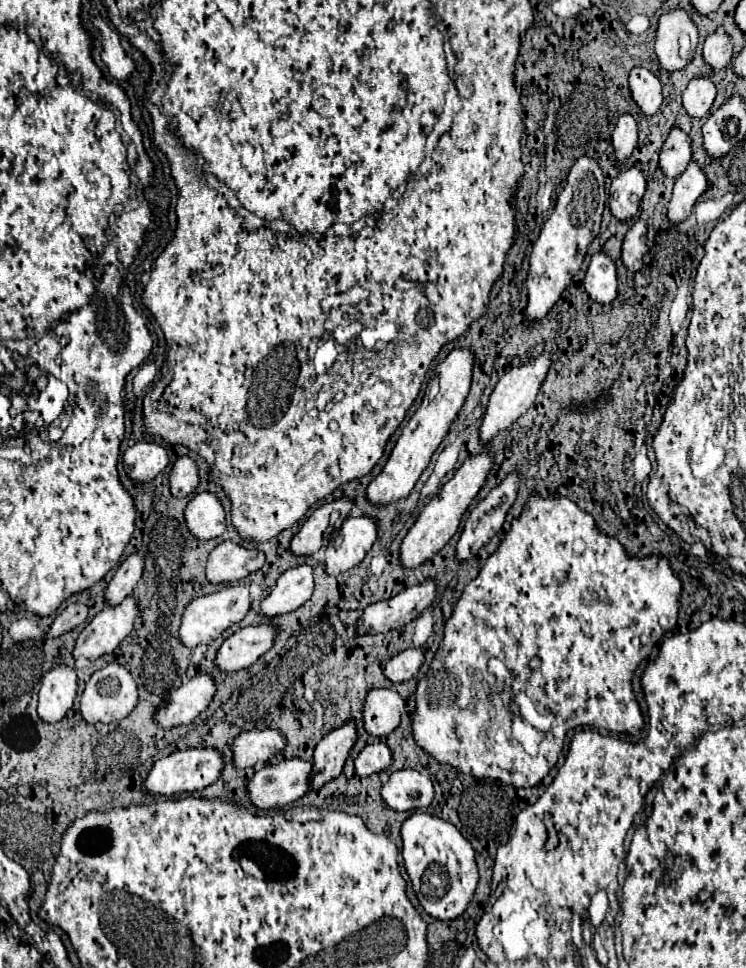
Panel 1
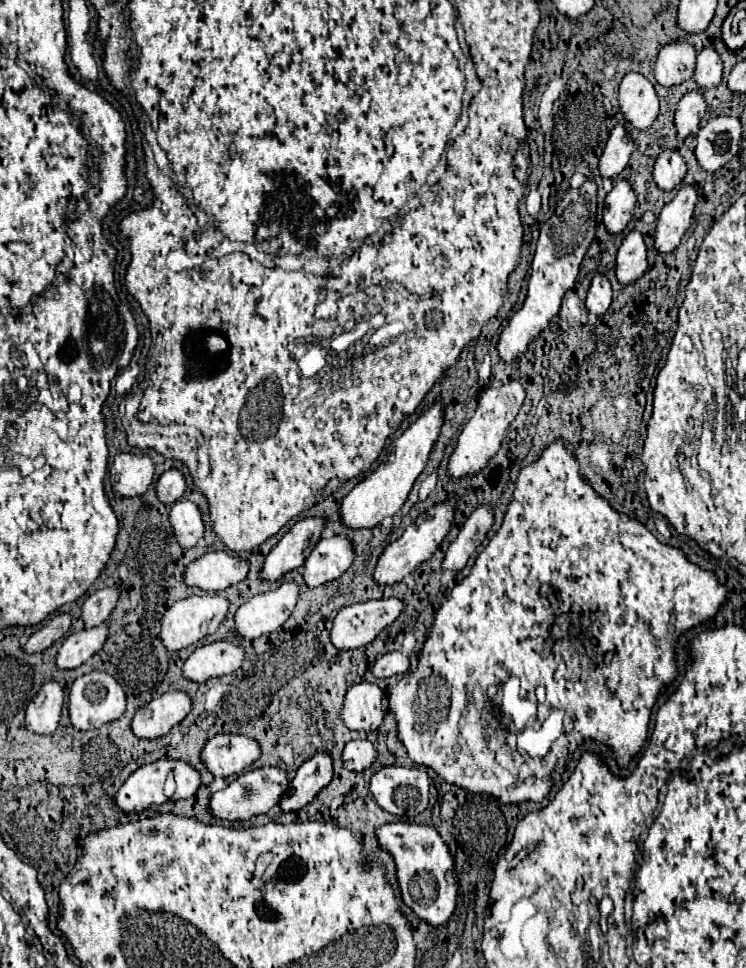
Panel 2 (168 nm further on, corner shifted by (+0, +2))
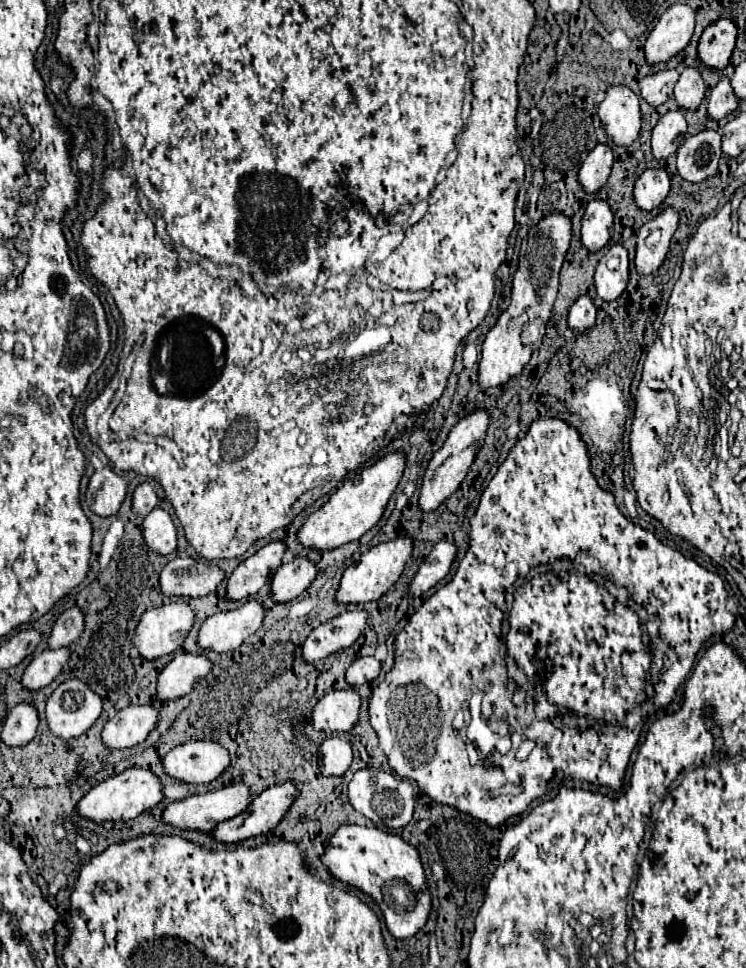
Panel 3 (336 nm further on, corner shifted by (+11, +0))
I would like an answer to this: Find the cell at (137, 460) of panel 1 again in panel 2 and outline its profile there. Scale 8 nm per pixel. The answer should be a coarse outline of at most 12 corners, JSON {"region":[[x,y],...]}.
{"region":[[118,454],[110,468],[120,498],[142,496],[154,478],[148,456]]}

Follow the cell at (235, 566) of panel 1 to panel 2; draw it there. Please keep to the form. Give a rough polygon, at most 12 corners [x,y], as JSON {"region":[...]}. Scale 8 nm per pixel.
{"region":[[206,552],[184,570],[184,582],[222,592],[248,574],[248,560]]}

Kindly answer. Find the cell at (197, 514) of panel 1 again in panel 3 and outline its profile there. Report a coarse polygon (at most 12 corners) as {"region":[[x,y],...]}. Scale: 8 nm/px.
{"region":[[153,508],[143,520],[143,538],[157,554],[177,550],[169,512]]}

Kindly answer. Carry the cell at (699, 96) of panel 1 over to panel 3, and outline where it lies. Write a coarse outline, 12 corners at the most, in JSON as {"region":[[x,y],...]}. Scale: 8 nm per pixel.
{"region":[[683,110],[663,114],[651,132],[653,156],[665,160],[687,132]]}

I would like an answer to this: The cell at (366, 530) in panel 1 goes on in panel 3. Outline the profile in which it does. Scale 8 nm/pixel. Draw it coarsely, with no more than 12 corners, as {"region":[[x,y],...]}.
{"region":[[295,556],[271,578],[271,596],[289,602],[309,588],[319,568]]}

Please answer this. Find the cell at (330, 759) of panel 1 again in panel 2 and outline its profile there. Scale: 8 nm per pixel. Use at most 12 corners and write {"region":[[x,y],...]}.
{"region":[[332,758],[304,762],[280,798],[282,812],[304,808],[332,780]]}

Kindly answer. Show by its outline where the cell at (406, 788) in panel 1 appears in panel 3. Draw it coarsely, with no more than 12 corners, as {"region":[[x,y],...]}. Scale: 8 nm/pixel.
{"region":[[363,768],[349,802],[373,824],[397,830],[413,816],[415,788]]}

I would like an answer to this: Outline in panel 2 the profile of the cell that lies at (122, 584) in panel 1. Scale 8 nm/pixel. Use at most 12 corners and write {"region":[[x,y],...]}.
{"region":[[118,586],[90,594],[80,616],[84,628],[106,622],[118,602]]}

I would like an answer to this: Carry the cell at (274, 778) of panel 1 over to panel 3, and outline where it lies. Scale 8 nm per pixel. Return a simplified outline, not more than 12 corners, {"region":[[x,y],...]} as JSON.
{"region":[[237,780],[169,804],[163,820],[187,830],[213,830],[253,800]]}

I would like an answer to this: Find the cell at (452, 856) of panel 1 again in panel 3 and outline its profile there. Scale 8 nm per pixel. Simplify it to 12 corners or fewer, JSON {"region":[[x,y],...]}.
{"region":[[341,826],[321,860],[379,904],[395,938],[429,920],[419,850],[377,826]]}

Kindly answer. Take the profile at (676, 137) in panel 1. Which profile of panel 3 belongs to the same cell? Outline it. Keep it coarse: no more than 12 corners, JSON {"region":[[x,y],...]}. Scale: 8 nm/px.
{"region":[[663,168],[645,170],[635,182],[635,204],[655,210],[671,188]]}

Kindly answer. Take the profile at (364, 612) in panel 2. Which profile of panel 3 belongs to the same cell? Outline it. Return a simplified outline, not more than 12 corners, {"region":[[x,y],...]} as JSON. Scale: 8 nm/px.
{"region":[[361,608],[323,622],[307,636],[303,658],[317,662],[351,646],[369,614]]}

